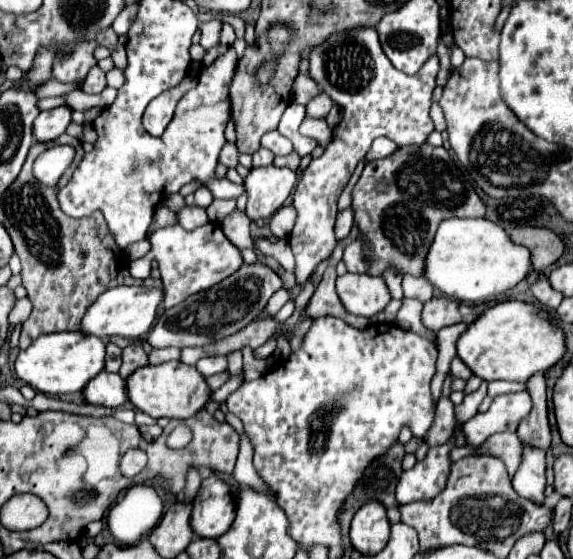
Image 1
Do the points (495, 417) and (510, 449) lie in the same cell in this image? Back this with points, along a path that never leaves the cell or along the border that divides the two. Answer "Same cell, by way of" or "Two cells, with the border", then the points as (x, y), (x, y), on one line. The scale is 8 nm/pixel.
Two cells, with the border (475, 448), (477, 448), (480, 444), (483, 444), (490, 436), (493, 436), (494, 434), (500, 432), (517, 432)

